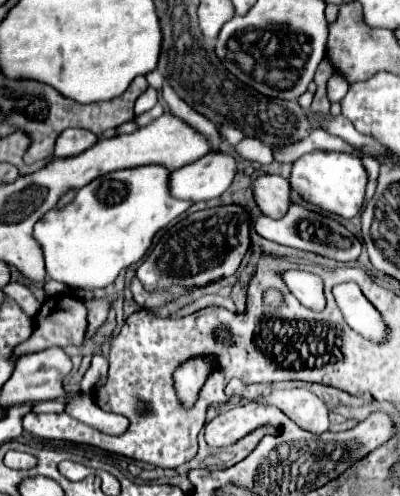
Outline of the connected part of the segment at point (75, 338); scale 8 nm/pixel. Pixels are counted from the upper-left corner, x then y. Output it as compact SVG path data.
M50 297L44 301L34 321L34 333L24 345L20 345L20 349L16 349L16 357L48 347L82 345L86 307L76 297Z

